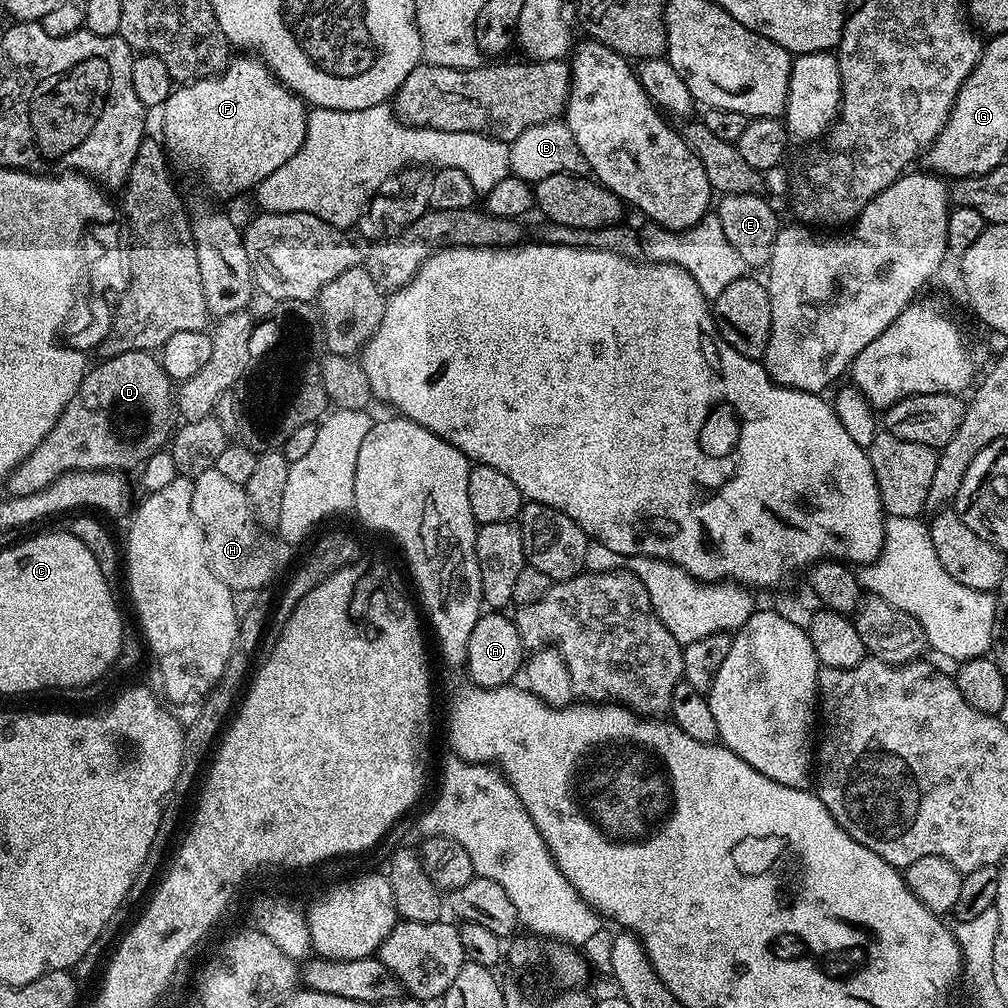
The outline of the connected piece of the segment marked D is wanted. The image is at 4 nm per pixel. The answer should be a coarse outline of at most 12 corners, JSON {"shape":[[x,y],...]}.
{"shape":[[152,352],[89,367],[14,496],[123,472],[167,445],[174,381]]}

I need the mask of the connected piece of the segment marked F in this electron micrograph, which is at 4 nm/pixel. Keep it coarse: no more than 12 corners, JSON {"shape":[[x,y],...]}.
{"shape":[[264,61],[173,87],[162,143],[216,196],[290,162],[309,109]]}

